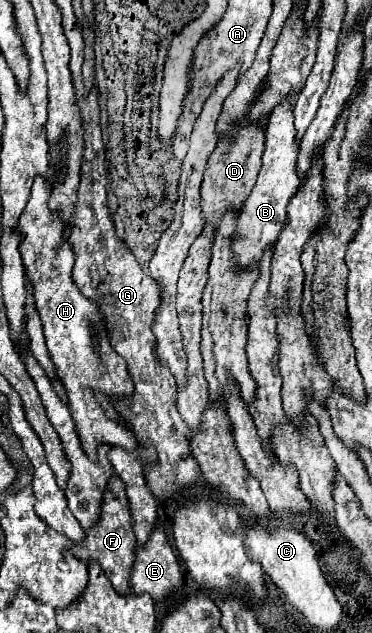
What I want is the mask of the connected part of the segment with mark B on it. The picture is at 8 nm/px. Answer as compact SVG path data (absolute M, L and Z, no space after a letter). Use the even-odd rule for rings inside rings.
M283 99L279 107L271 111L269 123L265 127L265 153L263 153L263 165L257 175L257 183L251 189L251 195L247 197L243 211L239 215L237 225L237 237L233 241L233 255L239 263L239 267L249 267L251 263L259 263L263 257L263 251L275 243L279 237L279 231L287 225L287 203L291 195L295 195L297 187L301 185L301 179L297 175L297 153L299 143L293 127L293 107L295 99Z

